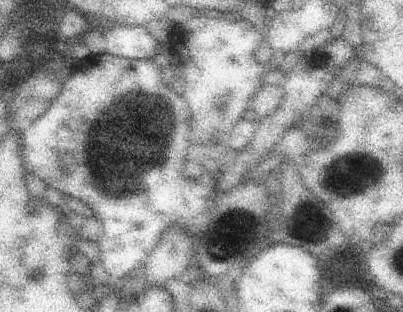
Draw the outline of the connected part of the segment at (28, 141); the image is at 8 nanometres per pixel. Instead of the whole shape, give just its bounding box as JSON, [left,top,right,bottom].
[20,53,218,287]

